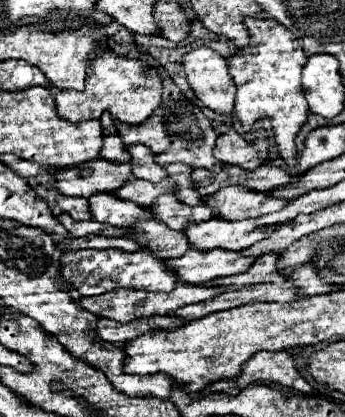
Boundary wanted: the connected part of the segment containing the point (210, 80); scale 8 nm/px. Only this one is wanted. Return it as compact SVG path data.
M198 47L184 55L184 71L196 97L216 113L234 111L234 81L226 69L226 59L210 47Z

